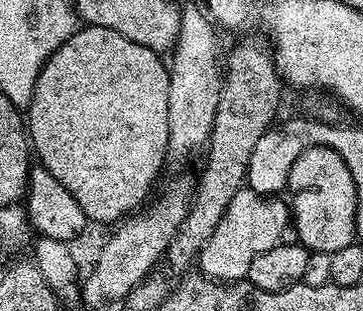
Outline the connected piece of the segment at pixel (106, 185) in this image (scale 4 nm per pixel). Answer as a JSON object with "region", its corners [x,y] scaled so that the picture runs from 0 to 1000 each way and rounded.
{"region":[[[231,80],[220,96],[190,103],[179,132],[165,138],[160,164],[138,177],[138,190],[116,215],[107,235],[105,267],[94,267],[94,305],[83,318],[72,354],[72,412],[85,489],[107,527],[138,550],[204,640],[215,640],[215,659],[242,695],[245,714],[320,711],[372,688],[399,656],[408,617],[430,582],[452,518],[466,514],[463,450],[468,447],[468,395],[463,392],[463,334],[468,331],[468,254],[463,251],[463,209],[444,174],[427,170],[413,151],[391,151],[391,138],[369,138],[369,125],[347,125],[347,113],[325,113],[325,100],[303,100],[303,87],[259,87]]]}

